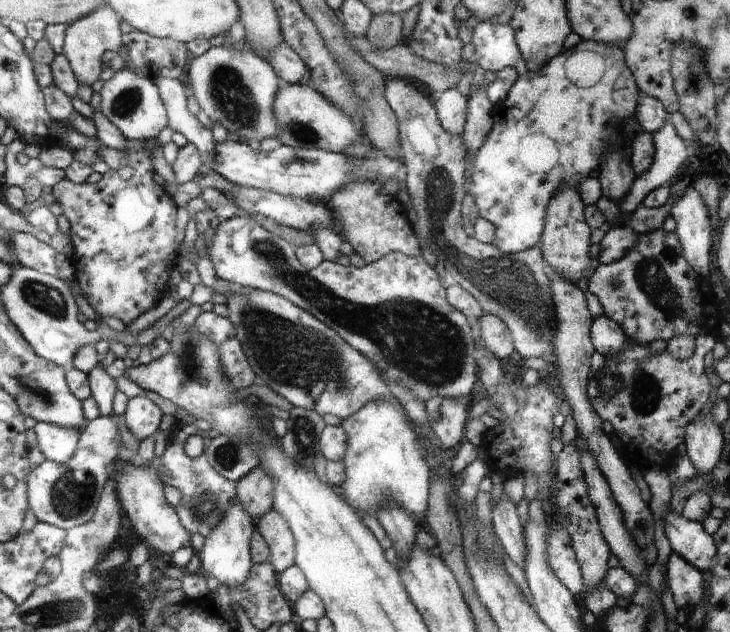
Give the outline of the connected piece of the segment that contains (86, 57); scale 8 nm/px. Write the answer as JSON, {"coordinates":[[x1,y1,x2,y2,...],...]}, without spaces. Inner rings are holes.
{"coordinates":[[99,5,93,12,67,26,62,53,66,56,78,82,90,86,90,84,99,80,104,50,118,50,123,45,123,42,120,42,122,32,120,32,120,26,118,26,120,22,118,22,116,14,106,5]]}

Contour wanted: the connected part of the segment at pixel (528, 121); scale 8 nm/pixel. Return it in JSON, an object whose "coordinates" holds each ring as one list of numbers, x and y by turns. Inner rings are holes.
{"coordinates":[[482,21,475,29,468,50,479,66,485,71,499,72,504,68,514,68,518,79,514,82,506,100,493,105,496,116,484,143,473,156,469,183,466,192,473,199,478,215,494,224,494,243,504,253,520,253,539,245,546,224,548,204,560,189,578,189,588,180,590,174,598,170,604,150,610,146,612,132,602,126,606,118,622,118,626,124,637,110,641,96,639,86,624,61,619,47,583,40,573,49,562,52,551,59,538,71,526,69,523,54,516,44,516,34,509,25],[590,50,606,62,606,71,599,83,590,87,578,87,565,76,564,56,572,52],[542,132,558,147,558,162,548,172,534,174,520,160,520,140,526,134]]}

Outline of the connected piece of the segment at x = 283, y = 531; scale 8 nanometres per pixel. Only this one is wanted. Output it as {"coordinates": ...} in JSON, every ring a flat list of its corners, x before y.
{"coordinates":[[273,509,256,521,256,529,269,551,269,564,282,573,293,565,294,538,287,521]]}

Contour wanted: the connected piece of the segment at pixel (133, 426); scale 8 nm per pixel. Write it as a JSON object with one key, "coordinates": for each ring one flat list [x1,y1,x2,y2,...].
{"coordinates":[[147,397,130,398,126,402,125,408,126,425,140,441,148,439,150,434,154,434,158,430,162,410,154,402,150,402]]}

